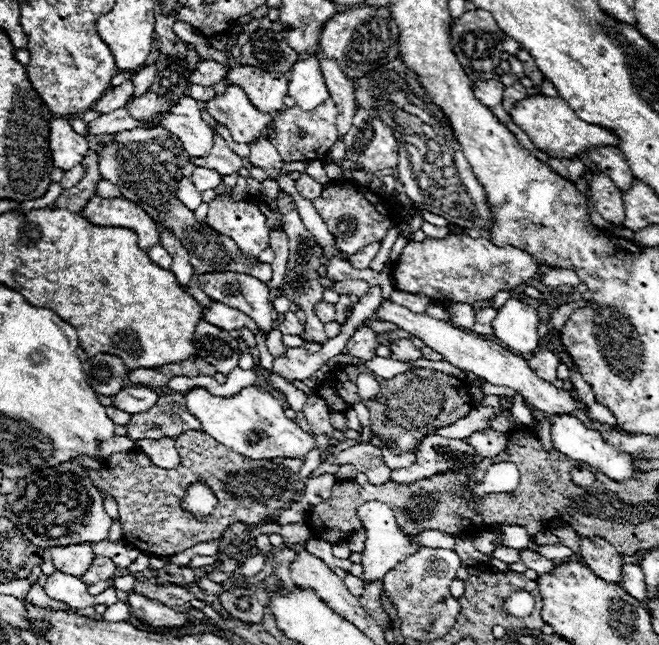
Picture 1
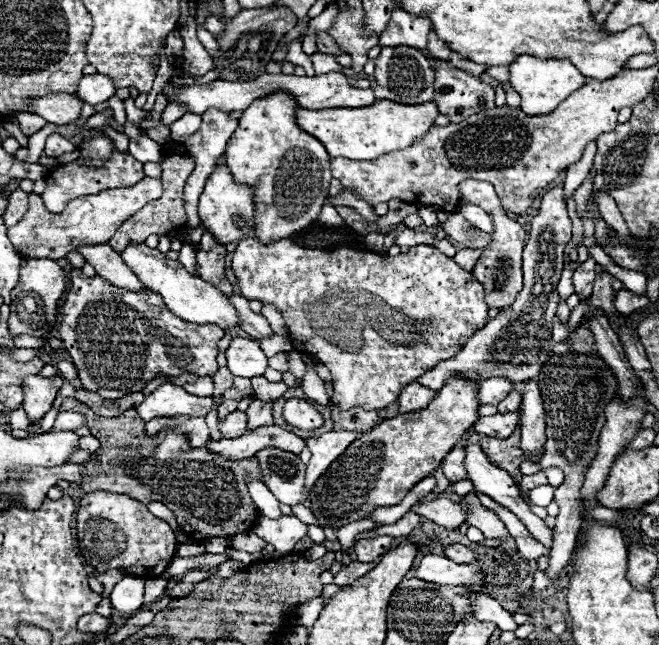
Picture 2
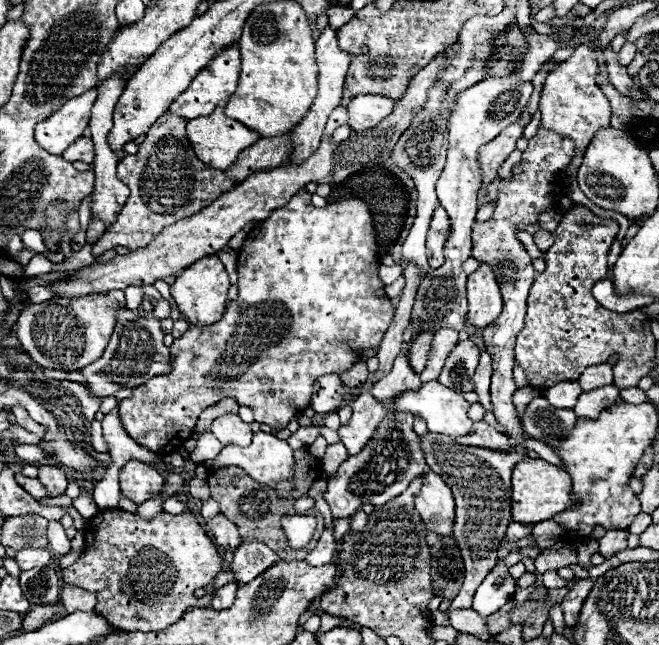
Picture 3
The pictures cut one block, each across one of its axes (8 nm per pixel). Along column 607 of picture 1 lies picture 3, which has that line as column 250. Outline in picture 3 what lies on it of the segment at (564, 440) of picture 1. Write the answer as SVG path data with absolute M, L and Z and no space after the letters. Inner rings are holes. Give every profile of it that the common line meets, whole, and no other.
M254 432L252 444L250 446L224 446L220 450L220 454L214 460L208 460L206 466L212 468L222 468L222 466L240 466L246 474L250 474L254 480L268 484L270 488L278 490L278 496L288 498L290 490L294 488L290 478L292 478L292 466L294 466L294 456L292 456L292 448L288 446L286 440L276 438L274 434L266 434L266 432Z

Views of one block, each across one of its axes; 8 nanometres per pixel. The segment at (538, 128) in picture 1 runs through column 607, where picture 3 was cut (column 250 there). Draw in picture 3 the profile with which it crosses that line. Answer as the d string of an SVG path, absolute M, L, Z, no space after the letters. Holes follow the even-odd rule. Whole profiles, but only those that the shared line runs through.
M214 108L214 112L208 114L208 116L200 116L200 118L188 120L186 134L188 134L188 140L190 140L196 156L204 164L214 166L214 170L228 170L242 150L246 150L248 146L252 146L254 142L260 140L258 132L254 132L248 126L244 126L244 124L228 118L224 114L224 108Z

